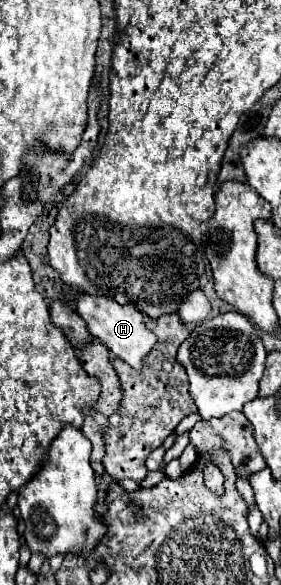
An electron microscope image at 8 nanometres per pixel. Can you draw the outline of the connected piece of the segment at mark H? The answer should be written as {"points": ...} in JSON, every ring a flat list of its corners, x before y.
{"points":[[80,294,78,302,76,302,76,310,78,314,84,318,88,332,98,338,100,342,104,342,108,346,108,350,124,360,126,364,130,364,134,370,142,368,142,358,152,350,156,336,146,330,144,324,144,316,140,314,140,310,136,310,134,304,124,304,120,306,118,302,114,302,114,298,110,296,94,296,94,294]]}

